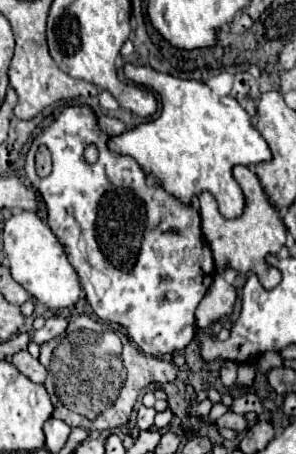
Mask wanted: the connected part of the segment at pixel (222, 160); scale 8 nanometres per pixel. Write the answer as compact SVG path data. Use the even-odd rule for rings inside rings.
M127 63L125 77L155 89L161 97L163 111L157 119L115 135L111 139L113 153L133 157L145 173L155 177L155 183L163 185L163 189L183 205L191 205L193 197L201 191L209 191L215 195L227 219L241 217L245 206L243 191L233 179L231 169L233 165L257 164L271 157L265 139L253 127L247 111L231 95L213 95L201 81L179 79L147 65Z

